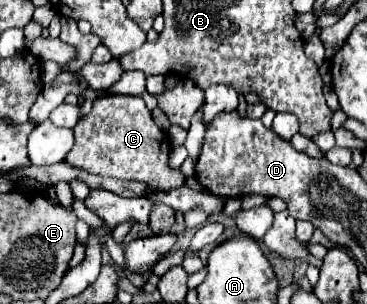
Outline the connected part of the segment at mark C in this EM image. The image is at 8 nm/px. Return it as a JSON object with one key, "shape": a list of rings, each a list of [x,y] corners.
{"shape":[[[101,96],[93,102],[93,110],[75,126],[75,146],[65,162],[91,174],[141,180],[153,188],[171,190],[183,186],[185,176],[167,166],[169,152],[169,136],[153,122],[143,98]]]}

